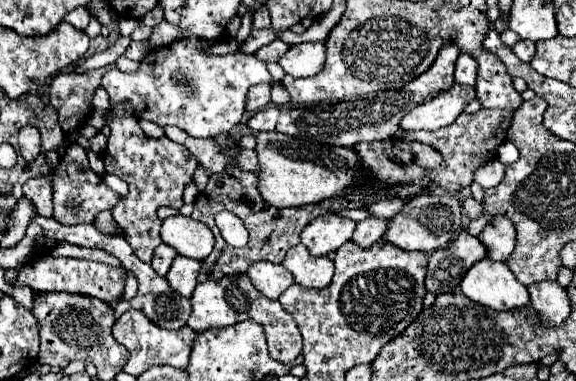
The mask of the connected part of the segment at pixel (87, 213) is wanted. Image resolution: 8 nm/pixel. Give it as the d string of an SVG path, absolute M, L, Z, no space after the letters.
M70 144L66 156L60 160L54 178L52 178L52 202L54 202L54 218L60 224L92 224L96 214L102 210L112 210L118 202L118 194L112 192L100 176L90 170L88 154L80 144Z

